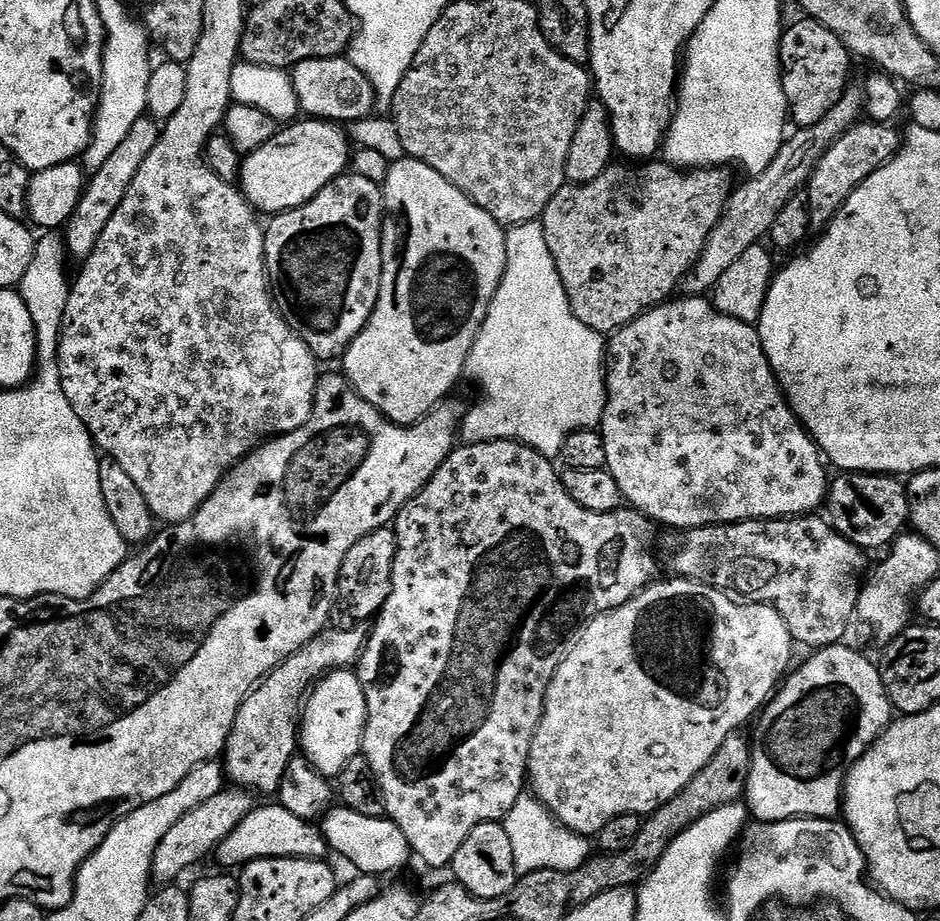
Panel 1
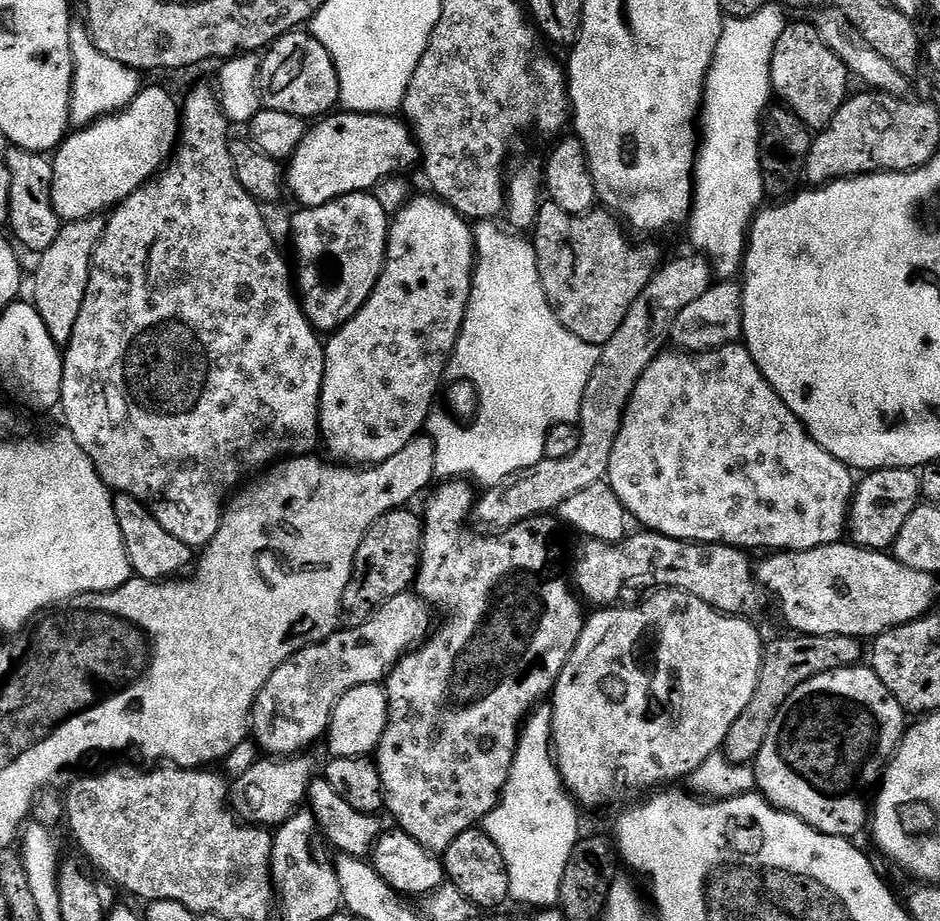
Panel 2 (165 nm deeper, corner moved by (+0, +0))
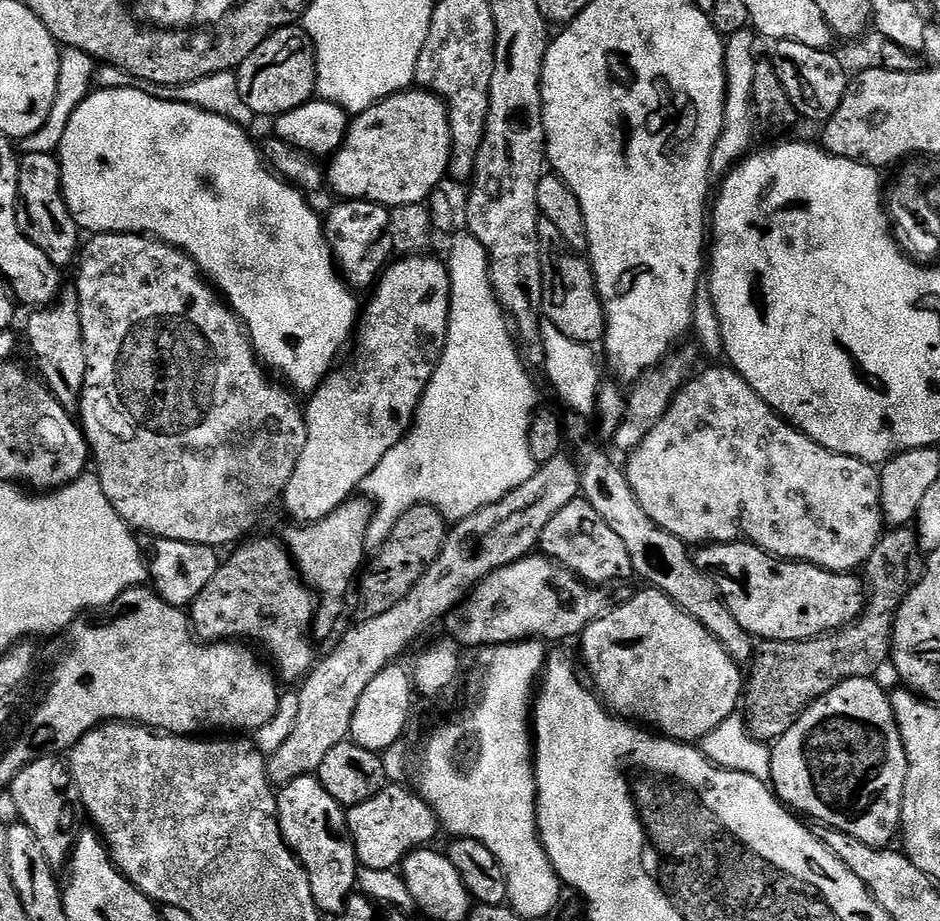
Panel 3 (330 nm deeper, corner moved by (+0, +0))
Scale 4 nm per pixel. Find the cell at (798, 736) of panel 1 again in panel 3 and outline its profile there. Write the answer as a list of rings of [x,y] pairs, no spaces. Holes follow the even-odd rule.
[[[850,678],[846,682],[834,686],[834,690],[830,690],[830,694],[826,694],[814,701],[798,717],[794,722],[794,726],[790,726],[790,730],[786,730],[786,734],[782,734],[780,739],[771,745],[772,778],[770,784],[780,803],[789,809],[795,810],[801,817],[807,818],[809,821],[817,820],[815,822],[817,825],[826,828],[842,830],[846,834],[858,838],[858,842],[866,842],[866,846],[886,848],[893,843],[892,839],[897,839],[900,830],[900,815],[902,814],[902,806],[904,805],[904,787],[906,786],[908,763],[906,762],[906,750],[902,746],[902,738],[898,734],[898,726],[894,718],[894,710],[892,709],[891,695],[887,691],[884,693],[875,684],[876,682],[872,678]]]

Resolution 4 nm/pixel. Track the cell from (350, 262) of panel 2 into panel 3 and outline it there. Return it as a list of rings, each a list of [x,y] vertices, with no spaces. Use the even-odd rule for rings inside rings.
[[[344,200],[336,203],[323,221],[324,234],[335,263],[353,289],[371,289],[393,255],[388,214],[389,209],[382,204],[371,204],[369,200]]]

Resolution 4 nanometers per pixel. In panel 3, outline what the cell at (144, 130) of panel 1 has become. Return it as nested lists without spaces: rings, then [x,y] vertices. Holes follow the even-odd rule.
[[[68,290],[63,293],[51,306],[41,307],[28,320],[28,344],[32,347],[32,356],[40,367],[39,379],[45,388],[52,392],[52,397],[63,408],[69,410],[79,409],[80,395],[86,382],[86,350],[82,338],[82,322],[80,321],[80,303],[75,291]]]

